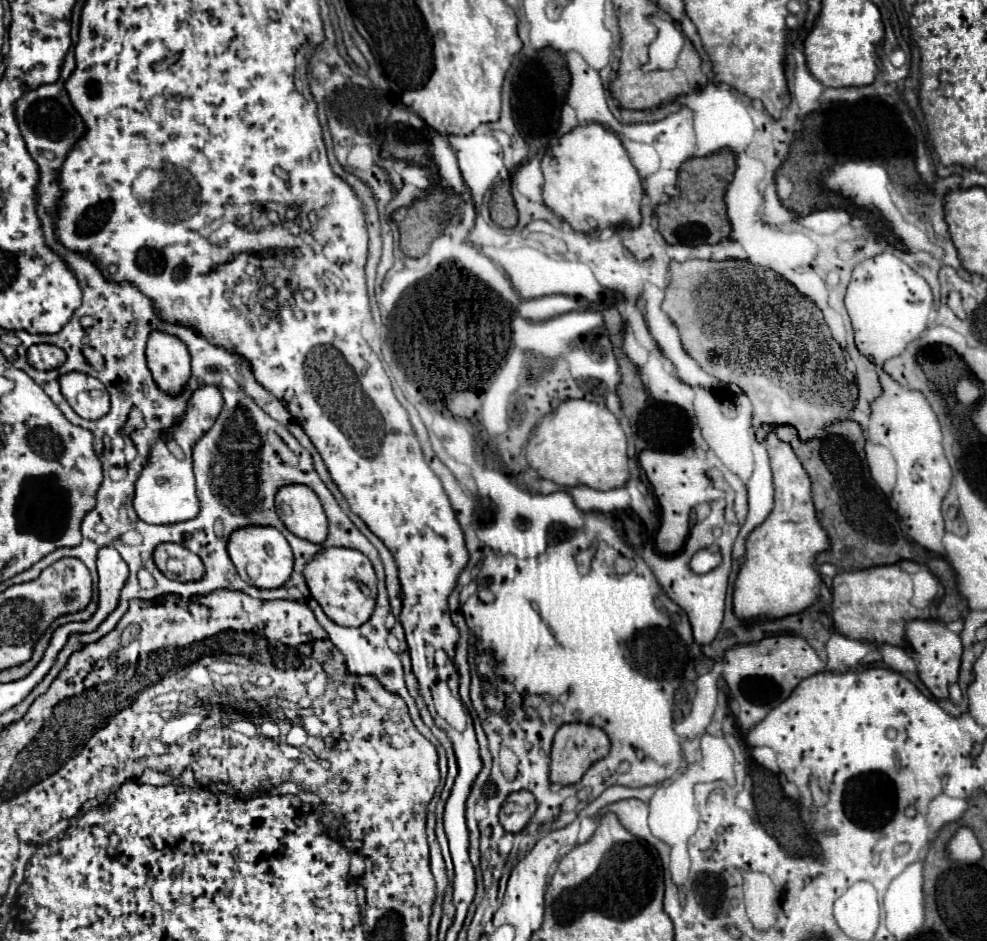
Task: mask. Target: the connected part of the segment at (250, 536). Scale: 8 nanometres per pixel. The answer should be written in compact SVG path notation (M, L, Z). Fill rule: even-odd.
M264 526L240 528L230 536L228 552L230 552L230 558L232 558L240 578L254 588L260 588L260 590L280 588L292 576L292 568L294 568L292 548L276 528L270 528L270 526L266 526L266 528Z

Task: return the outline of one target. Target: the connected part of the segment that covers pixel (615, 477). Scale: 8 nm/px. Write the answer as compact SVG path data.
M568 400L542 418L528 446L526 460L538 476L558 486L590 486L596 490L622 488L628 478L628 438L618 418L602 404L588 400Z

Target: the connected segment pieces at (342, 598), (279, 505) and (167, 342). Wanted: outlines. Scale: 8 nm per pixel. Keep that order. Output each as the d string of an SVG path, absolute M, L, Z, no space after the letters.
M326 548L304 568L306 584L312 598L322 606L324 614L340 626L362 626L376 608L376 574L370 560L350 548Z
M284 486L276 494L276 512L284 526L302 540L322 544L328 536L328 522L324 508L308 486Z
M152 332L146 346L146 360L158 388L178 396L190 380L190 354L186 346L170 334Z

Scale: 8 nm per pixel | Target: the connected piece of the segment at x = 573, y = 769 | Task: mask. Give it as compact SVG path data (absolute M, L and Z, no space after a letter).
M572 722L564 724L552 744L552 764L550 764L550 780L560 782L560 784L574 784L578 782L584 772L600 758L604 758L610 752L610 738L602 728L596 728L592 724L582 724L582 722Z

